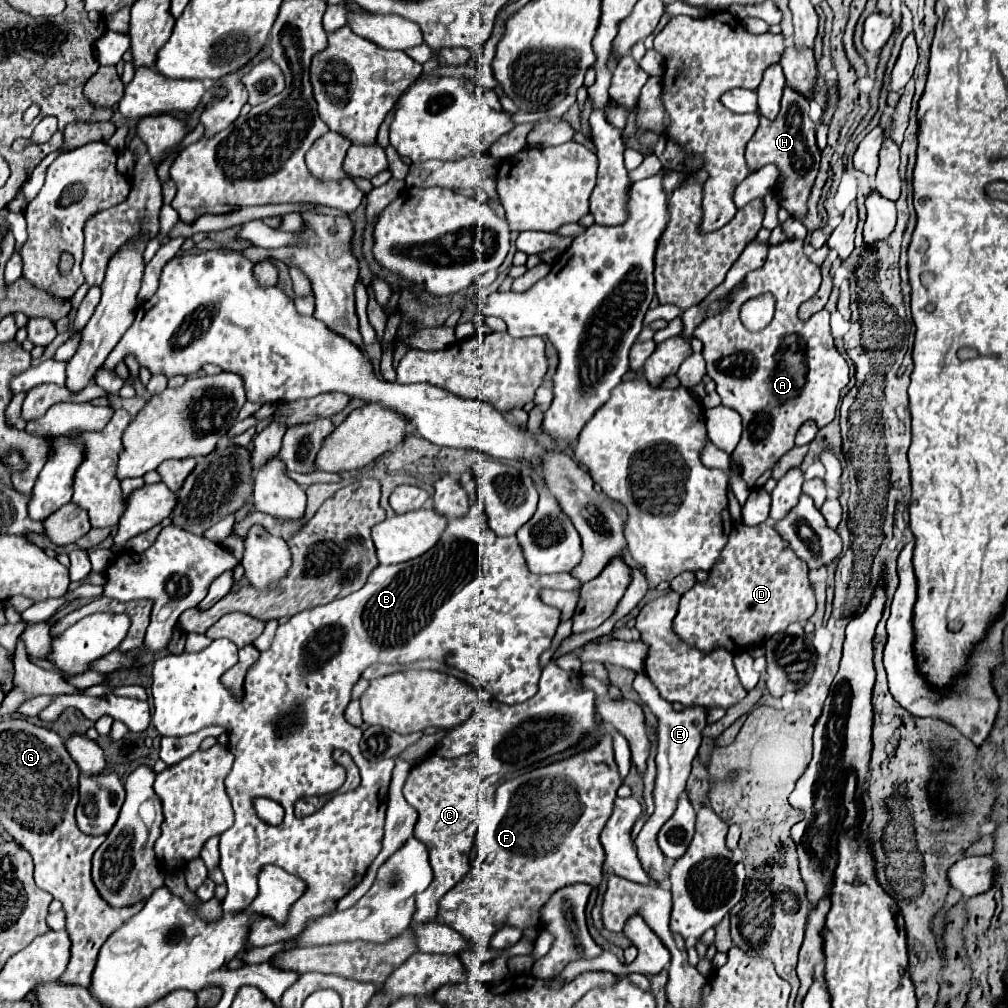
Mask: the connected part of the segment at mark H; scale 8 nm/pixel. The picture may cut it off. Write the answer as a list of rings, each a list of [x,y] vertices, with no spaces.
[[[785,87],[777,121],[767,121],[765,117],[761,117],[761,123],[755,135],[747,143],[745,161],[751,171],[757,171],[767,163],[777,165],[779,173],[785,175],[785,183],[777,191],[779,203],[793,217],[801,219],[805,215],[807,199],[819,171],[819,159],[821,159],[821,153],[815,143],[815,123],[809,119],[809,101],[805,97],[799,97],[799,93],[795,93],[793,89]]]

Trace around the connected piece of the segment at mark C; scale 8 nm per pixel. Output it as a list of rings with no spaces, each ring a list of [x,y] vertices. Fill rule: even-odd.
[[[463,755],[459,759],[429,757],[413,765],[403,785],[403,797],[417,809],[419,819],[415,837],[427,845],[429,861],[433,867],[433,883],[417,895],[415,923],[433,921],[439,911],[439,899],[453,889],[461,877],[471,869],[469,853],[475,841],[475,803],[477,803],[477,757]]]

